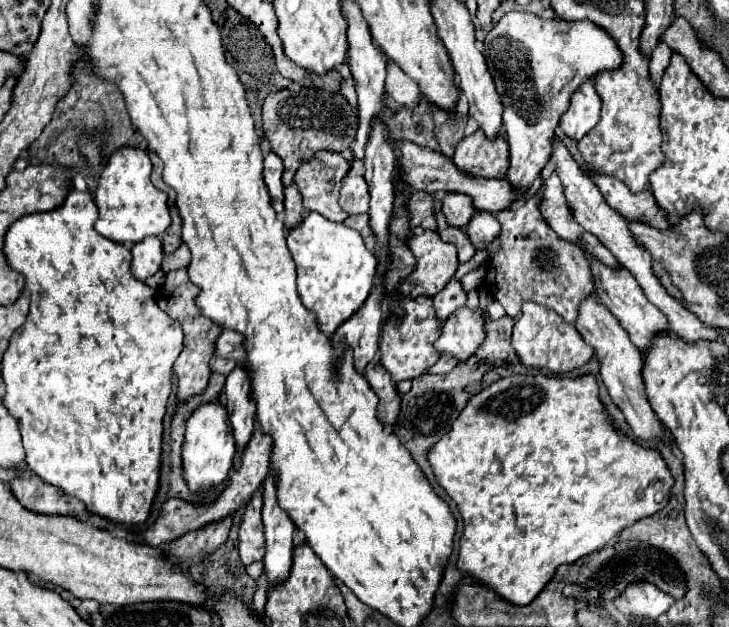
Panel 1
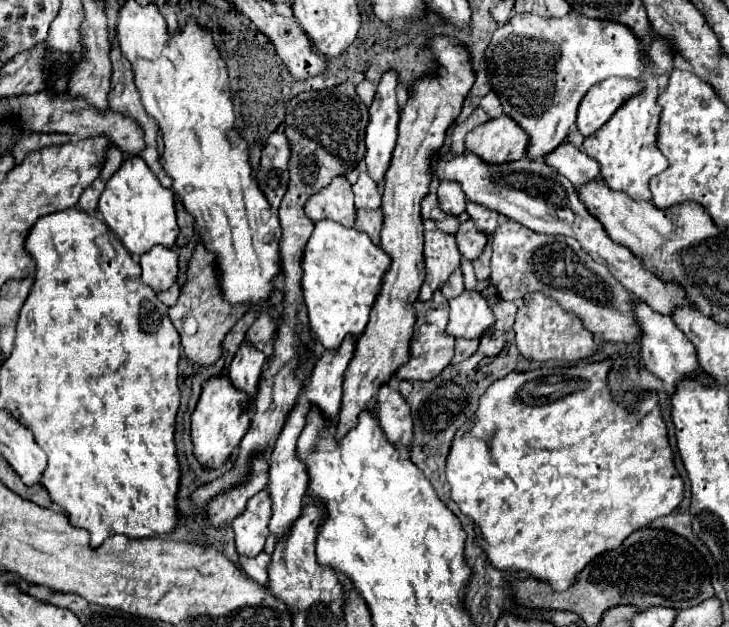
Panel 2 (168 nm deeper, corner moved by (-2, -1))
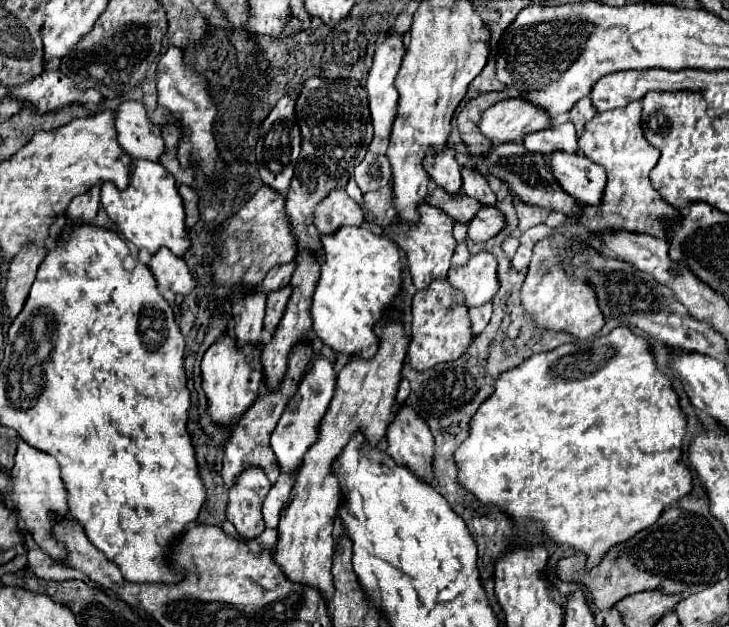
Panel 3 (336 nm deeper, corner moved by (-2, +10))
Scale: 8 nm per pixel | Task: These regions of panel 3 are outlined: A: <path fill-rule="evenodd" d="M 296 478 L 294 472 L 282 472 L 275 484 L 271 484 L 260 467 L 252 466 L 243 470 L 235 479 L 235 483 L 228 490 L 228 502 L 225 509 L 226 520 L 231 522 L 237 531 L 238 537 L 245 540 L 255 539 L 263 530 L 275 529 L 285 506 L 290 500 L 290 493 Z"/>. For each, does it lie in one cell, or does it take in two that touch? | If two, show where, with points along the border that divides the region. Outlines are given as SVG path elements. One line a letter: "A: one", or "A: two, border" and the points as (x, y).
A: two, border (272, 484), (261, 504), (265, 528)

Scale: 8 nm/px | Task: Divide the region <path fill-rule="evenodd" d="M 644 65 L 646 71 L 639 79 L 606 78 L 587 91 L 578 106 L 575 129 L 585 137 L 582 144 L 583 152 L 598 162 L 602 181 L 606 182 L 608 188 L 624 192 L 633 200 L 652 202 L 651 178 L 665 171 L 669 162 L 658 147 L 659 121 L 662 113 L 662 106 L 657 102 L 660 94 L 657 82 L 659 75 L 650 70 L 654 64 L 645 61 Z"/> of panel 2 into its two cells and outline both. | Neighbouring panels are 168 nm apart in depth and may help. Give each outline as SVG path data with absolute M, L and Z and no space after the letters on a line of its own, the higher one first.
M645 61L644 65L646 71L638 79L642 83L642 89L638 94L628 97L599 131L586 136L582 149L587 156L598 162L602 181L606 182L608 188L624 192L633 200L652 202L651 178L665 171L669 162L658 147L659 121L662 113L662 106L657 102L660 94L657 82L659 75L650 70L654 64Z
M611 77L595 84L580 100L575 129L584 137L599 131L619 106L640 89L638 79Z

